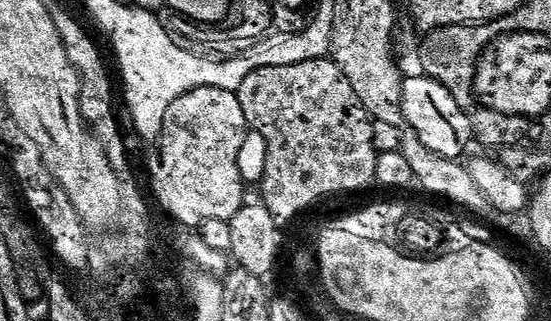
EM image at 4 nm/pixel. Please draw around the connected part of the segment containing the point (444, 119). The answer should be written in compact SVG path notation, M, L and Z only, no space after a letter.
M424 75L416 76L404 78L401 110L405 116L405 125L413 128L410 129L412 136L418 137L423 147L435 151L435 155L454 159L464 158L463 155L468 151L469 144L472 146L475 141L471 119L467 119L463 107L455 103L455 95L451 95L451 91L443 87L443 83Z

